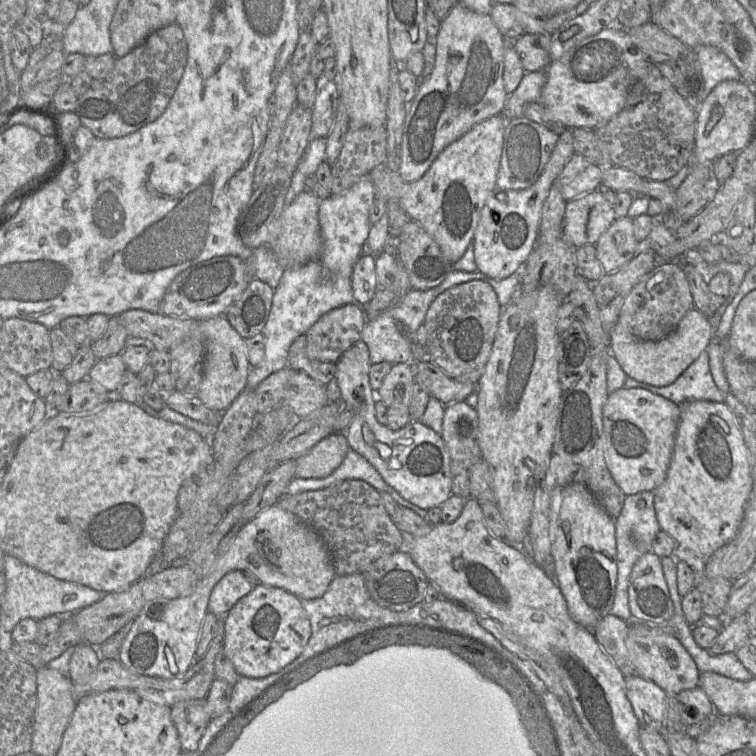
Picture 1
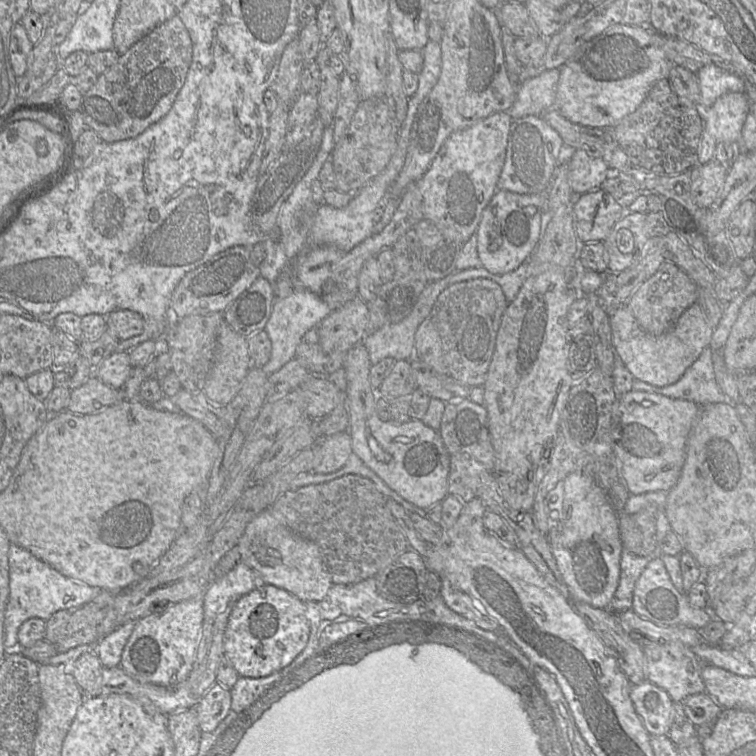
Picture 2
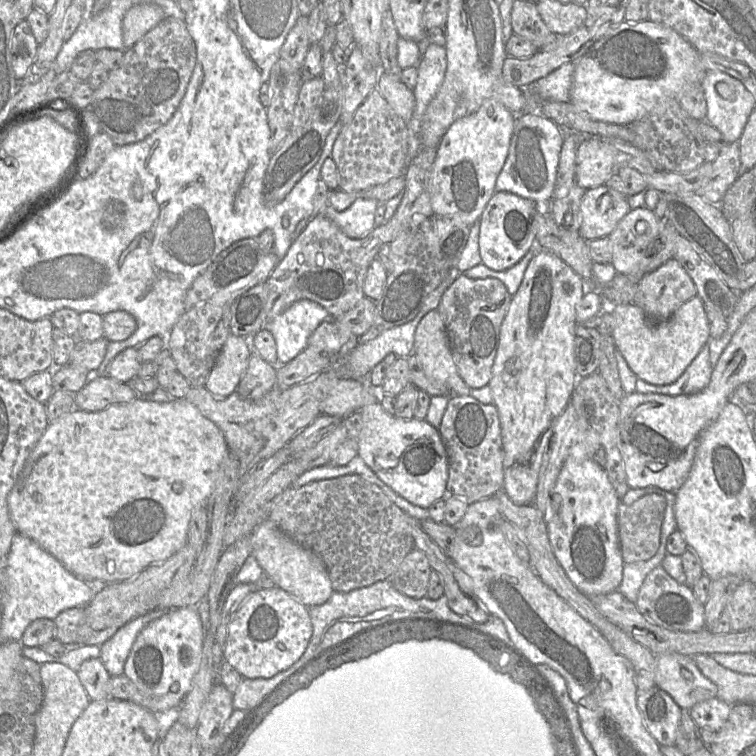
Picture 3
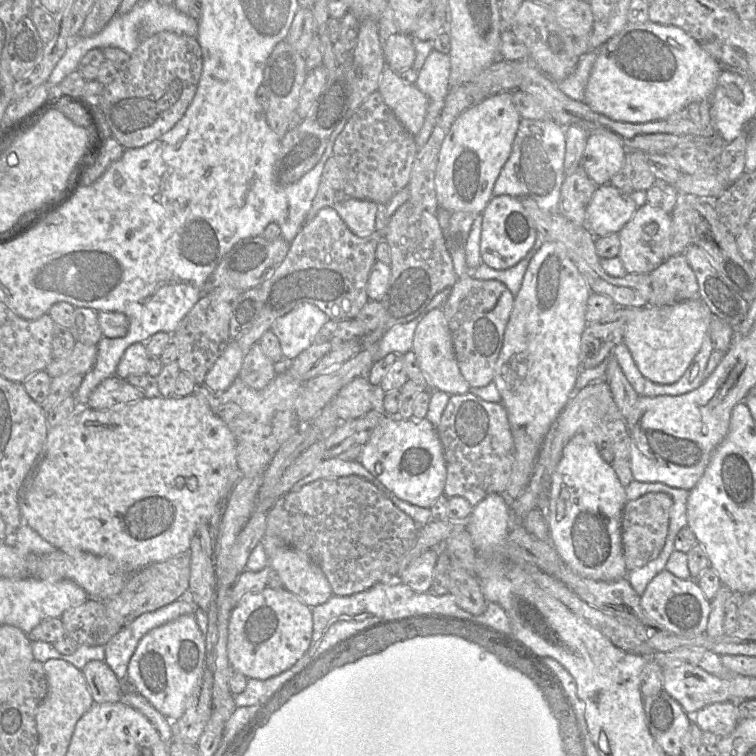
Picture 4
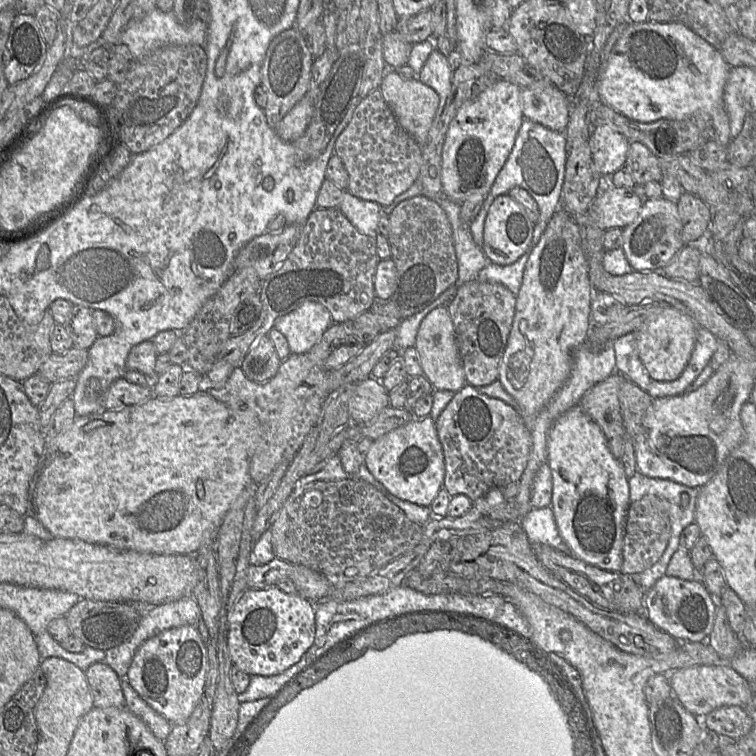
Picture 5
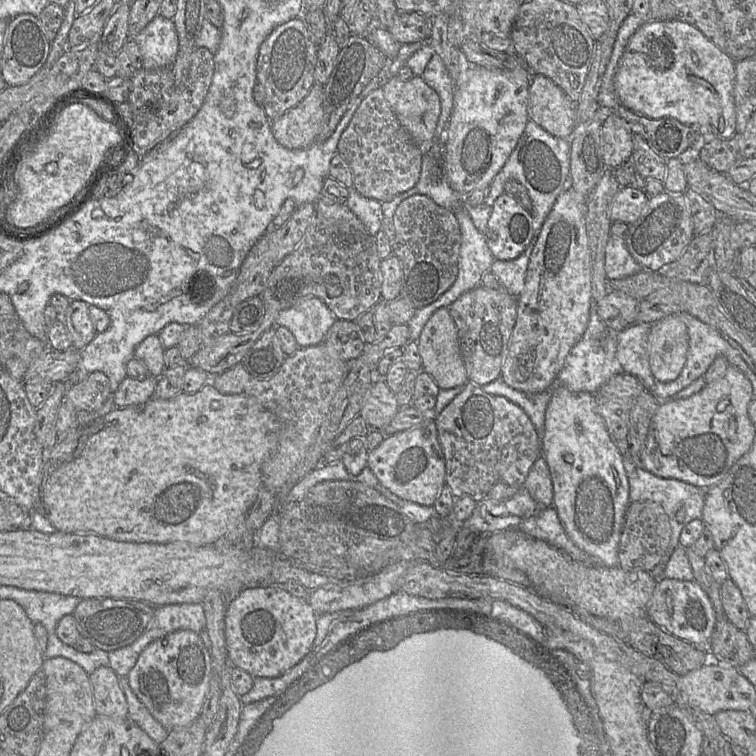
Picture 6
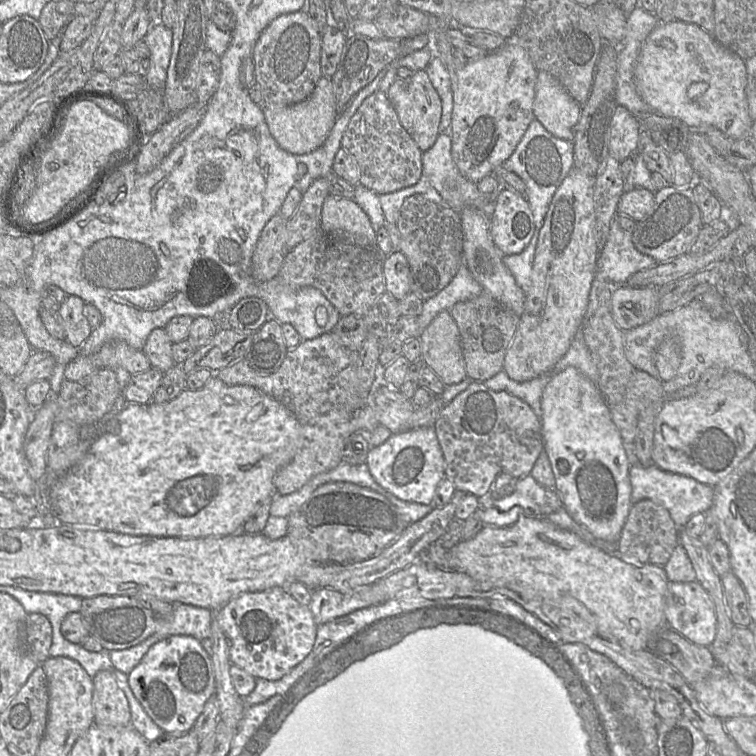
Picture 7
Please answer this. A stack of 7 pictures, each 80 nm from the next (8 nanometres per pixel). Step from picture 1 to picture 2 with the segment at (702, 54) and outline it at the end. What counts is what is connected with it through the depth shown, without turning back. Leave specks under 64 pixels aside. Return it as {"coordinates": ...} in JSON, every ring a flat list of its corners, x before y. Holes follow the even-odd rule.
{"coordinates":[[714,64,700,68,696,74,700,86,700,103,702,111,706,111,725,93,745,93,744,79]]}

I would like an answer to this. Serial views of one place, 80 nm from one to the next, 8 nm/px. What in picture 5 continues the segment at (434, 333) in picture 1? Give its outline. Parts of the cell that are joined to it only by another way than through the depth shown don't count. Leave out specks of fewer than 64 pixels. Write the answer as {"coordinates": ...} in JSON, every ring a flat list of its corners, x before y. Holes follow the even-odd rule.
{"coordinates":[[472,280,461,285,446,305,452,319,466,383,478,388,498,379,515,313,516,296,500,283]]}

